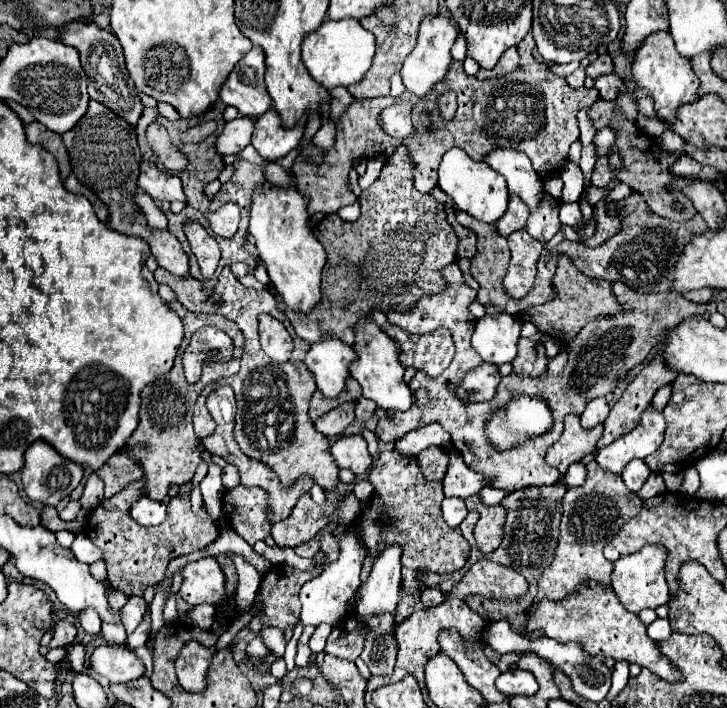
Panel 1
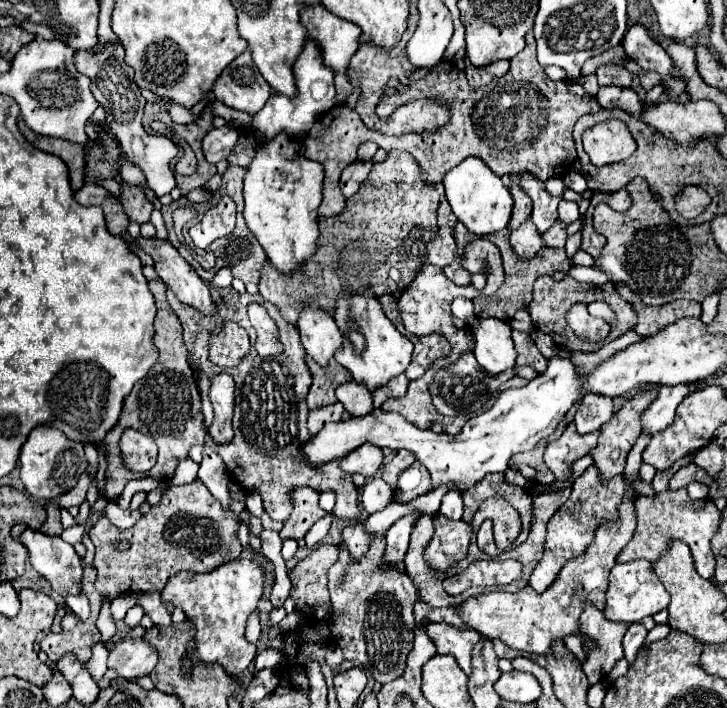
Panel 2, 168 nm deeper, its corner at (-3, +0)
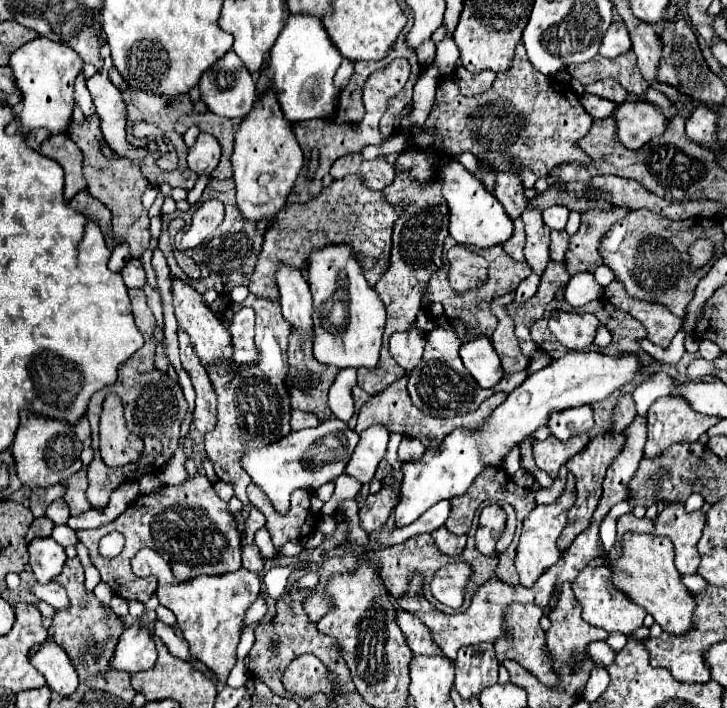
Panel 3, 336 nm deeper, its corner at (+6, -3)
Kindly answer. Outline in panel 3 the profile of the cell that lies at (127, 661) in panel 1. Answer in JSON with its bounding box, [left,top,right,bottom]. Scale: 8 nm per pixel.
[111,623,157,673]

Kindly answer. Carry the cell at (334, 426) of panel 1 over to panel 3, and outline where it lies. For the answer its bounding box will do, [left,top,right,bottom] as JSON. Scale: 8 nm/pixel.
[291,411,319,431]

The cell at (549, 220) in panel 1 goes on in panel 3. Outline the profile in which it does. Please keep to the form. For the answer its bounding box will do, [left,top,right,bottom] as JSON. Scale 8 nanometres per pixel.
[551,231,569,263]

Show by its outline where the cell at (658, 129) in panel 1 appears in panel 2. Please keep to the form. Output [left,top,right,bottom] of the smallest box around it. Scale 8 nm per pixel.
[598,86,642,118]

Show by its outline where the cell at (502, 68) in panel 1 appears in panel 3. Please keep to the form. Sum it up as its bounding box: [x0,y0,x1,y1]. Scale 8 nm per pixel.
[453,67,495,97]

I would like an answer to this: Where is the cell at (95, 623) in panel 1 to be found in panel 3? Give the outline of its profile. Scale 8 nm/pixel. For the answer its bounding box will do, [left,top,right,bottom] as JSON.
[31,581,69,609]

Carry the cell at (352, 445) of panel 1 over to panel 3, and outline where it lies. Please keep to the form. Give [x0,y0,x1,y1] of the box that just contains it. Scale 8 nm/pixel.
[345,425,389,483]

